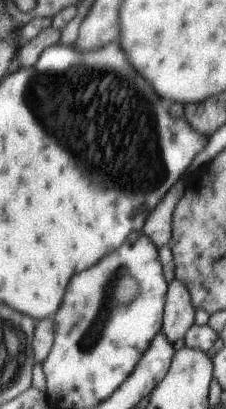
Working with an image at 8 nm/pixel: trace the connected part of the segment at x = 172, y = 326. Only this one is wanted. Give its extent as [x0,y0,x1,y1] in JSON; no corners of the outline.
[161,278,196,344]

